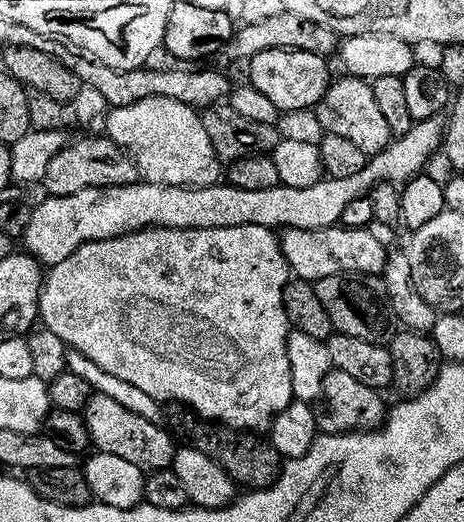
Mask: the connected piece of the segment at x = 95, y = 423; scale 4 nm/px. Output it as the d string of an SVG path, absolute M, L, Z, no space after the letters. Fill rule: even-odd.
M94 394L91 397L84 411L84 417L93 449L97 453L120 456L120 460L129 460L131 464L136 464L136 468L147 472L168 470L173 467L176 453L175 439L171 431L159 423L149 422L144 420L144 416L128 412L128 408L116 404L116 400L108 400L108 396L103 394Z

